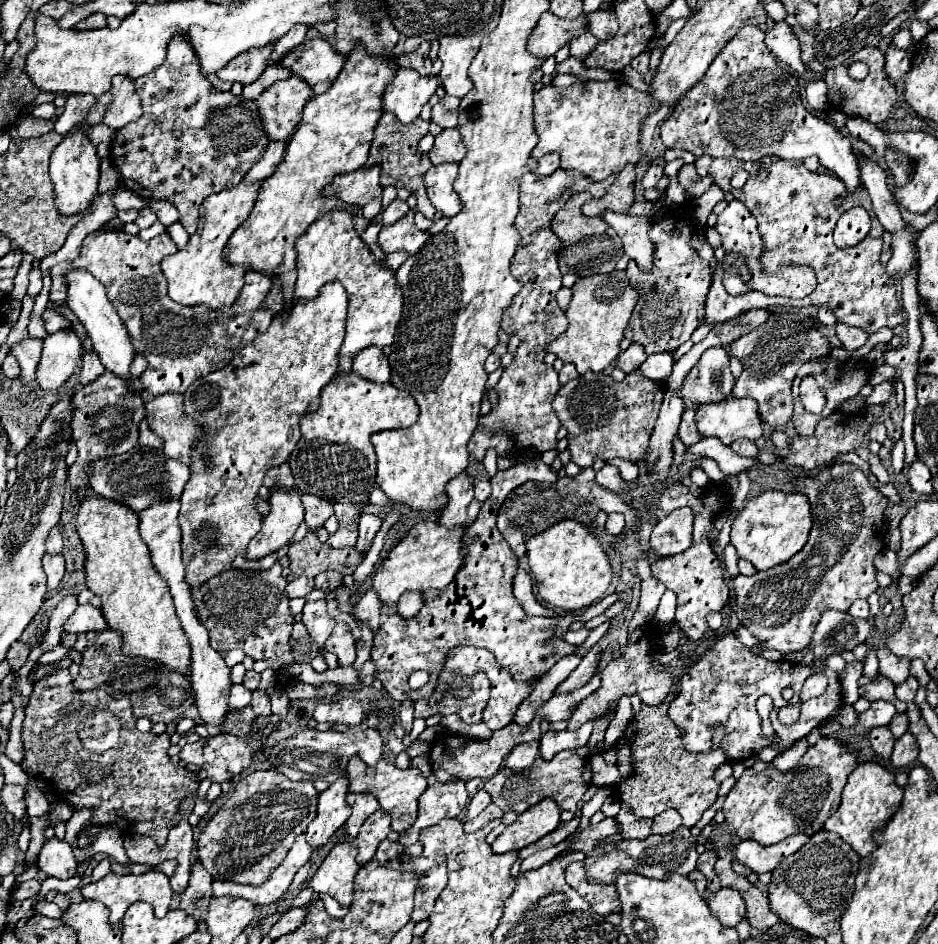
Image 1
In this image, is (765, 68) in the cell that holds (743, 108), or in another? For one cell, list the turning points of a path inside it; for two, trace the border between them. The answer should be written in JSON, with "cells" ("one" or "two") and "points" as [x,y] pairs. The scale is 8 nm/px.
{"cells":"one","points":[[759,91]]}

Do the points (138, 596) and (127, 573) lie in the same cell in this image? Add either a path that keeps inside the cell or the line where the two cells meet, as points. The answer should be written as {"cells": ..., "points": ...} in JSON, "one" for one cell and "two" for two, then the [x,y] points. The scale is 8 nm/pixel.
{"cells":"one","points":[[133,585]]}

